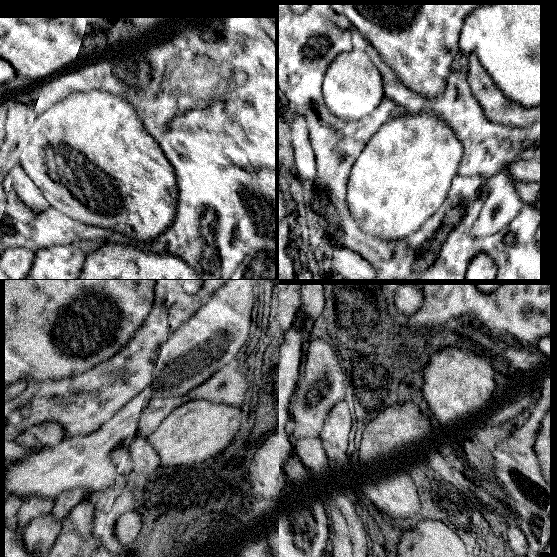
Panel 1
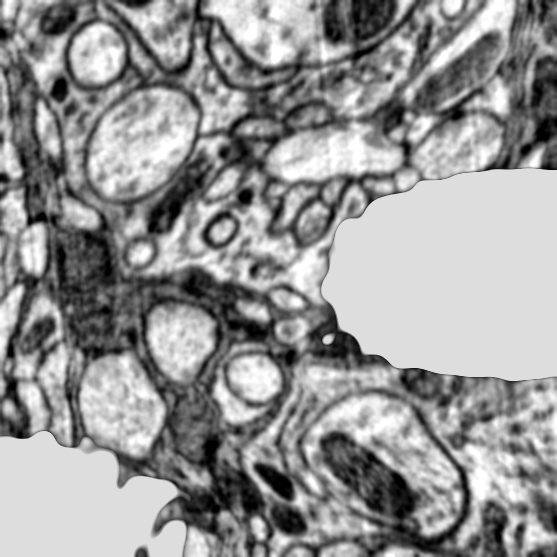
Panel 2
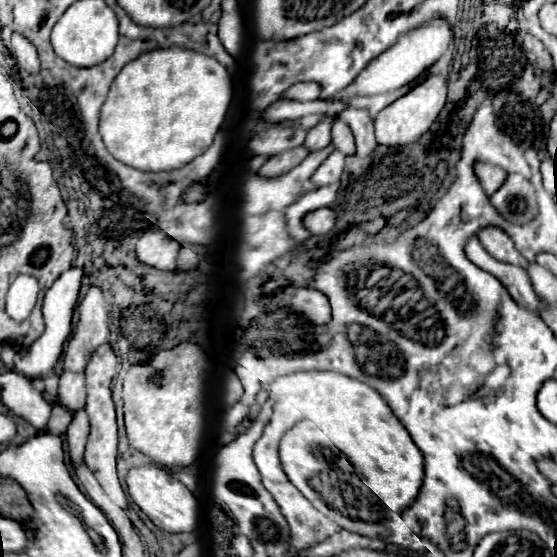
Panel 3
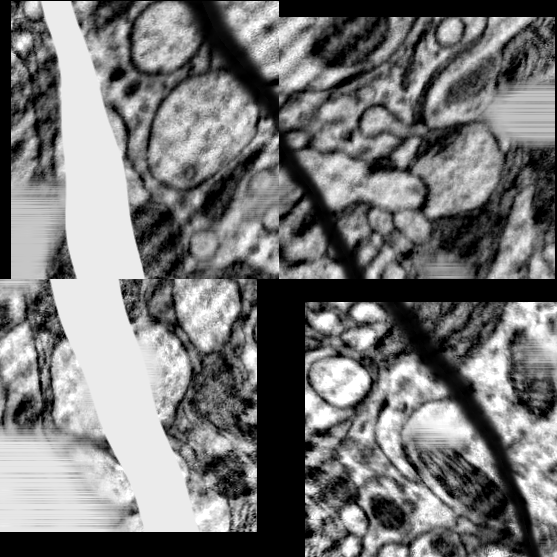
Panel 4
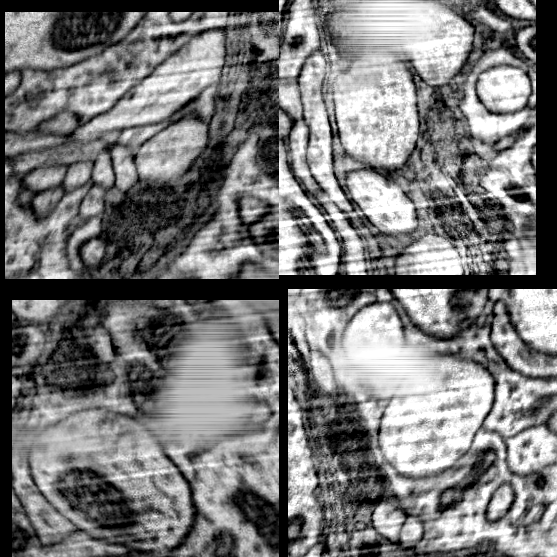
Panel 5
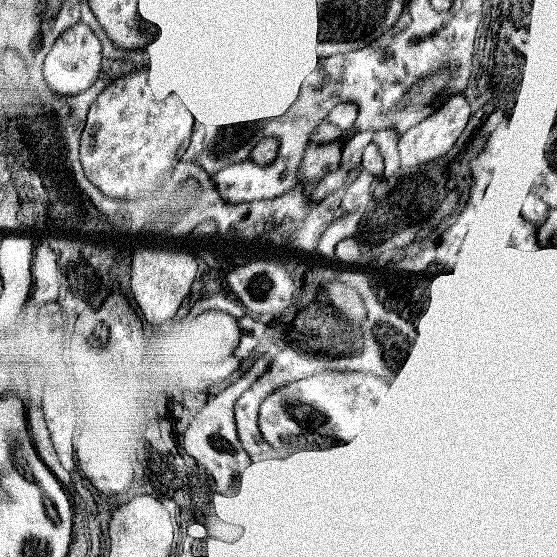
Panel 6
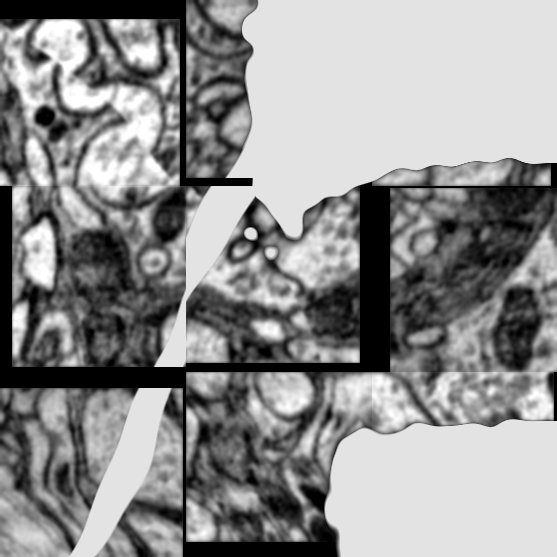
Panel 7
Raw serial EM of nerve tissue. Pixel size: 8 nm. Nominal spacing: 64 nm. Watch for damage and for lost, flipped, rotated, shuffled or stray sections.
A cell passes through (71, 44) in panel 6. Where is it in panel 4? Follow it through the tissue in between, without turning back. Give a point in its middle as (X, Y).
(169, 34)

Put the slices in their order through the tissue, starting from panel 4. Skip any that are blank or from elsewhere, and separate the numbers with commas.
4, 7, 2, 1, 5, 3, 6

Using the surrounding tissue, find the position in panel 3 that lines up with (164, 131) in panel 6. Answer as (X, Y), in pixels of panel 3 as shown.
(201, 101)

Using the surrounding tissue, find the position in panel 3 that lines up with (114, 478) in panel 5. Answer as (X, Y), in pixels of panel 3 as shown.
(342, 440)

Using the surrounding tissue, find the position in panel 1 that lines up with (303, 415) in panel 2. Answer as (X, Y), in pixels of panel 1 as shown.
(8, 158)

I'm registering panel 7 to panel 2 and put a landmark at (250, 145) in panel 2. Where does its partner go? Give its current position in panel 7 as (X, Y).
(218, 111)

